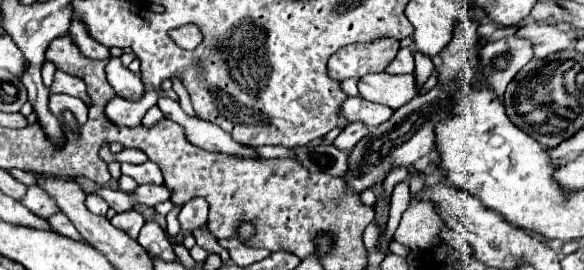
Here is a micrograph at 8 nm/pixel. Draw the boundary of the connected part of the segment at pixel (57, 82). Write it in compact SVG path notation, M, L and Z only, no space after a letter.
M63 70L55 72L55 80L51 84L51 90L55 94L69 94L69 96L81 98L85 104L89 104L89 98L87 98L87 92L85 92L85 82L79 76L71 76Z

